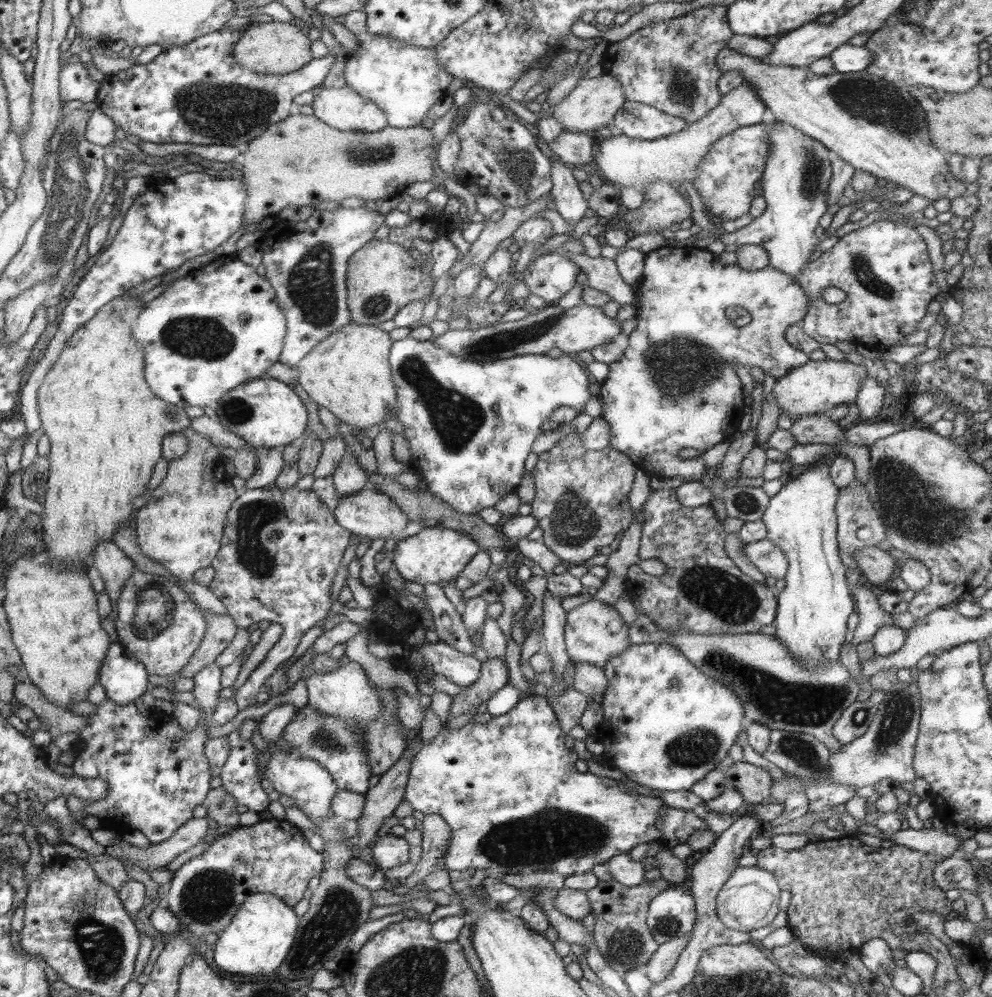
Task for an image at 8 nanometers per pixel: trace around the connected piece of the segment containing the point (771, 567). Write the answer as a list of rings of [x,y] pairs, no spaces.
[[[767,538],[758,542],[742,543],[743,553],[748,560],[771,582],[784,578],[787,573],[787,558],[780,546]]]

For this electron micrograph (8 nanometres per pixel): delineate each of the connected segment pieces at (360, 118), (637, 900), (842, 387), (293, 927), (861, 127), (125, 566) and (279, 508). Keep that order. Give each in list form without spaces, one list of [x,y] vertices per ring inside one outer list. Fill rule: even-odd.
[[[348,85],[342,88],[327,88],[323,86],[323,89],[319,90],[319,92],[315,92],[314,89],[312,106],[314,109],[313,115],[322,119],[322,122],[329,123],[336,130],[371,133],[378,132],[389,125],[385,111],[376,102],[372,102],[369,98],[364,98],[353,87]]]
[[[612,878],[608,882],[602,880],[596,887],[586,891],[593,914],[596,916],[596,923],[590,930],[592,938],[609,965],[620,974],[627,973],[631,968],[646,973],[645,964],[658,948],[658,943],[654,941],[647,924],[649,905],[654,897],[670,888],[670,883],[662,878],[659,880],[644,878],[642,885],[634,887],[623,886]]]
[[[825,357],[822,361],[809,360],[783,378],[777,380],[771,391],[776,397],[782,413],[792,420],[806,415],[828,414],[832,407],[855,404],[864,378],[868,378],[866,367],[850,361],[834,361]]]
[[[254,894],[246,898],[229,927],[219,933],[208,956],[220,972],[238,979],[246,980],[244,976],[250,976],[248,980],[262,980],[262,976],[275,977],[277,968],[284,962],[294,944],[298,922],[300,920],[294,910],[278,896]]]
[[[730,47],[723,48],[715,58],[721,72],[737,70],[745,82],[755,90],[757,97],[764,106],[774,114],[774,120],[791,124],[810,138],[821,142],[828,150],[836,152],[840,159],[845,160],[856,171],[874,174],[877,180],[886,180],[929,198],[931,202],[937,198],[952,200],[966,193],[966,185],[957,180],[950,171],[947,154],[931,144],[928,132],[926,110],[911,95],[908,89],[895,87],[866,71],[833,73],[818,75],[810,69],[784,65],[771,65],[740,53]]]
[[[113,540],[99,541],[93,551],[91,566],[100,573],[105,590],[113,604],[112,617],[117,614],[117,598],[120,598],[123,584],[135,571],[135,564],[115,545]]]
[[[298,487],[272,489],[244,489],[230,510],[230,526],[226,526],[226,546],[218,555],[218,562],[213,562],[215,577],[209,584],[210,590],[220,598],[238,628],[254,627],[262,620],[281,624],[284,632],[264,661],[232,697],[238,710],[246,710],[256,703],[256,694],[261,691],[269,676],[274,674],[289,658],[296,654],[300,638],[309,629],[320,625],[332,608],[330,586],[336,578],[336,572],[342,564],[342,556],[350,544],[350,532],[334,520],[328,508],[318,500],[312,489],[301,490]]]

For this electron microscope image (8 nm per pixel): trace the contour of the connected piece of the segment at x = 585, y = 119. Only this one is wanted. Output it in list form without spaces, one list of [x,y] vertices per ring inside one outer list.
[[[603,72],[594,78],[580,79],[570,94],[564,97],[562,102],[552,106],[549,113],[561,122],[566,131],[591,134],[602,126],[612,123],[614,115],[626,101],[622,83],[617,78]]]

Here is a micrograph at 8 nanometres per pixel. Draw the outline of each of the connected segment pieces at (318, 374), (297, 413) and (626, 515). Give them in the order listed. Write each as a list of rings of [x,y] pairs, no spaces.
[[[351,321],[351,324],[344,329],[326,337],[296,366],[297,382],[311,400],[328,409],[338,422],[346,423],[358,430],[378,426],[388,419],[388,416],[396,416],[396,411],[398,411],[397,388],[393,382],[392,367],[388,364],[390,346],[393,346],[392,340],[384,330],[368,326],[366,323]]]
[[[261,377],[230,390],[214,405],[220,424],[252,448],[284,448],[295,443],[308,428],[308,412],[294,389],[280,379]]]
[[[571,433],[548,452],[538,454],[538,462],[531,472],[535,497],[532,499],[532,516],[543,530],[540,540],[568,565],[584,564],[586,560],[600,553],[603,546],[612,544],[620,530],[628,529],[633,520],[633,511],[628,504],[629,494],[634,484],[637,466],[623,453],[606,447],[590,450],[582,443],[582,434]]]

